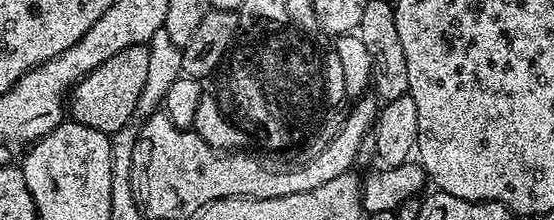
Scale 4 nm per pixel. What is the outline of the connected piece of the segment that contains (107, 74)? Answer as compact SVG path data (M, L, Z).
M148 45L123 48L123 52L111 56L111 60L99 64L99 68L95 68L86 78L78 82L67 102L67 110L72 121L110 136L130 125L137 114L143 84L147 84L148 55Z

